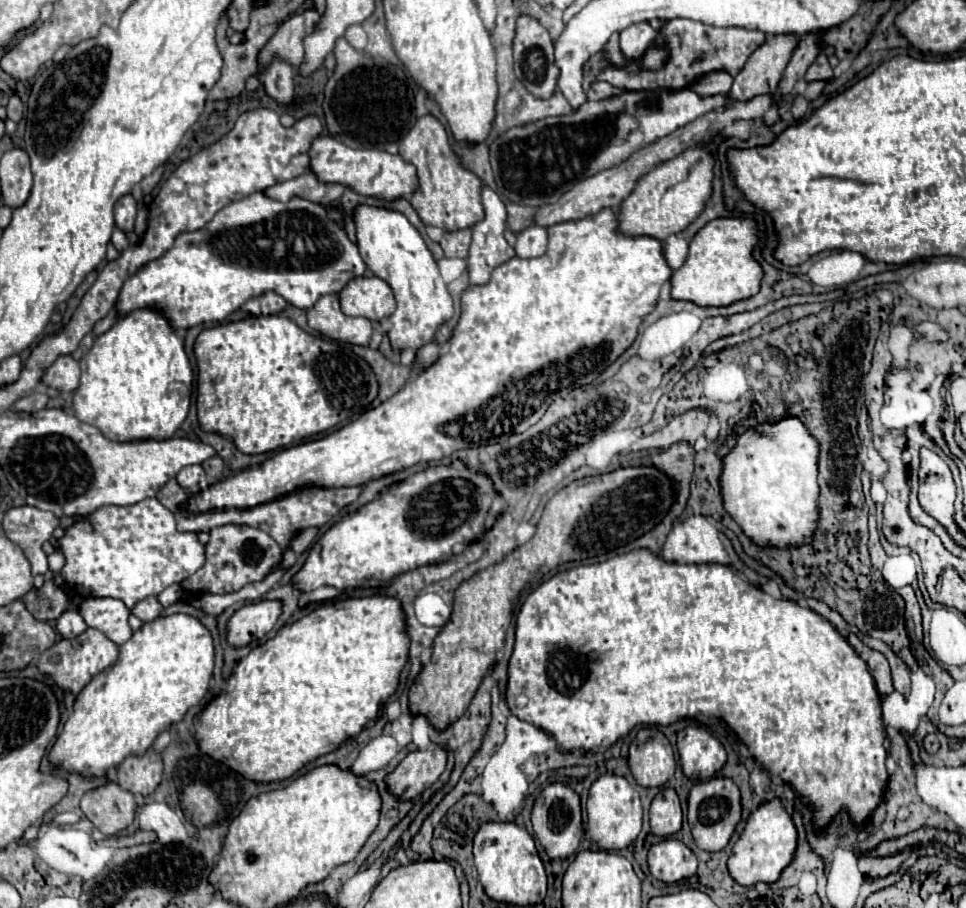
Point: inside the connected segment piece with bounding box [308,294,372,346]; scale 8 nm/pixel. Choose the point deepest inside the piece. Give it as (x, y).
(325, 316)

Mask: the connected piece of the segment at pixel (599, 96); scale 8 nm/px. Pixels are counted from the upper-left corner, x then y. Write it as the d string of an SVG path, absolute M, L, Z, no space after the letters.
M596 80L596 82L590 84L586 96L588 96L588 100L606 100L606 98L612 98L612 96L620 96L624 92L626 92L624 88L614 88L612 84Z

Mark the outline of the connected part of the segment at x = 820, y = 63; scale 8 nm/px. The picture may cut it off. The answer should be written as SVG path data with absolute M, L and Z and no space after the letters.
M824 52L818 54L818 58L812 62L812 66L806 70L806 76L804 76L806 82L814 82L814 80L824 80L824 82L832 82L834 80L834 72L832 72L832 66L826 58Z

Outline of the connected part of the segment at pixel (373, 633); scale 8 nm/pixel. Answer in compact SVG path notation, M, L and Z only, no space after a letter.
M368 596L368 598L346 598L346 600L336 600L336 602L328 602L318 606L314 612L310 612L308 616L300 618L294 624L284 626L274 638L270 638L268 642L256 646L248 658L242 658L238 662L238 666L234 668L230 680L226 682L226 688L220 696L216 696L204 710L202 714L198 714L196 718L196 742L200 746L200 750L204 754L208 754L210 758L226 764L228 768L232 768L234 772L242 774L248 780L254 782L274 782L274 780L286 780L292 774L296 774L300 768L304 768L306 764L314 762L318 756L324 756L328 752L334 752L336 748L340 748L340 744L348 738L358 736L366 724L374 722L380 714L380 708L384 706L384 702L396 692L398 688L398 680L400 680L400 672L404 668L404 664L408 662L408 648L410 648L410 638L408 638L408 630L406 630L406 614L402 610L402 602L398 598L392 596Z

